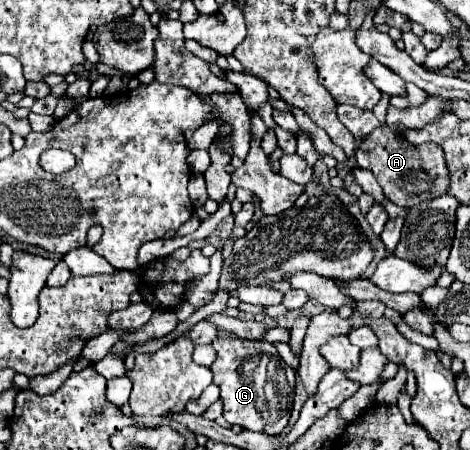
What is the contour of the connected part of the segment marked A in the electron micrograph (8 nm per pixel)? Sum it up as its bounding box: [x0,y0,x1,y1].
[355,125,449,207]

